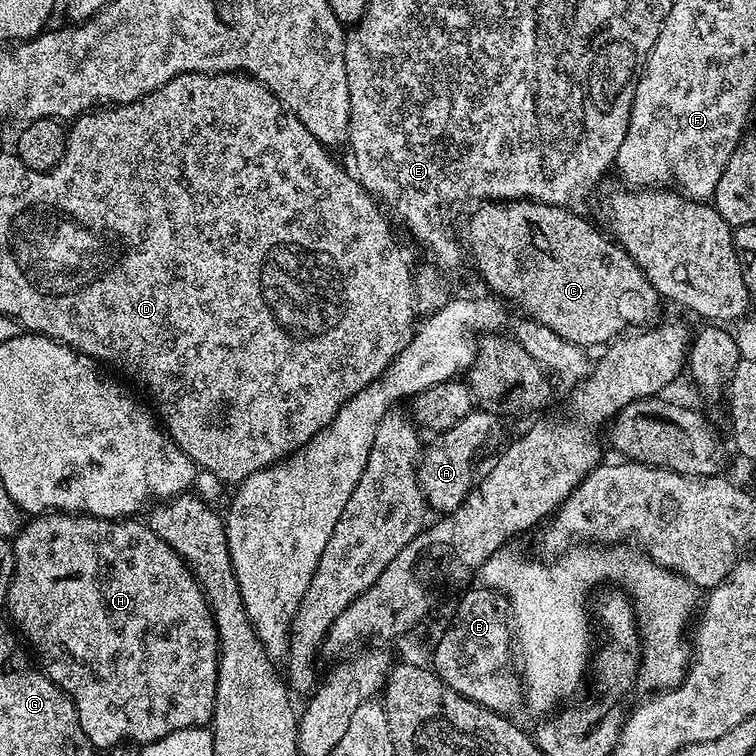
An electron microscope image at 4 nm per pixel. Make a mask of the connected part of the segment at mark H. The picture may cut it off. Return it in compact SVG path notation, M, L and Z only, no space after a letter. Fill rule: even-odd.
M45 512L43 514L36 514L31 517L32 520L23 525L20 531L16 533L14 539L11 541L12 557L14 558L14 570L12 571L12 581L8 583L8 602L6 611L12 615L11 623L18 629L19 635L32 643L31 651L37 652L40 655L38 660L39 667L42 669L45 676L50 677L59 688L72 699L72 705L76 708L78 714L78 722L82 726L82 730L88 736L88 743L92 745L93 749L100 750L100 748L108 748L111 744L116 744L119 740L133 740L136 746L143 746L145 744L153 744L156 740L161 740L169 736L171 732L177 732L183 728L194 728L197 726L204 726L212 719L212 707L216 704L216 671L220 665L220 643L216 637L216 623L212 617L212 611L208 608L208 603L204 597L204 592L198 586L198 582L192 576L192 570L185 564L183 558L175 552L166 542L162 542L162 538L158 538L158 534L154 534L148 529L147 523L141 522L136 518L121 518L118 520L103 520L100 516L86 516L83 514L73 514L71 512Z

